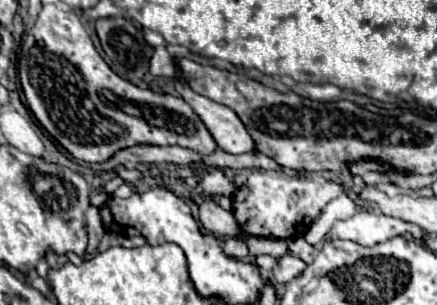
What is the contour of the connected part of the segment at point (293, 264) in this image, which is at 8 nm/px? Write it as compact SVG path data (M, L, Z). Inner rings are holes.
M286 254L282 258L278 258L278 264L272 268L272 276L278 284L288 284L290 280L294 280L302 270L304 270L304 262L292 254Z

